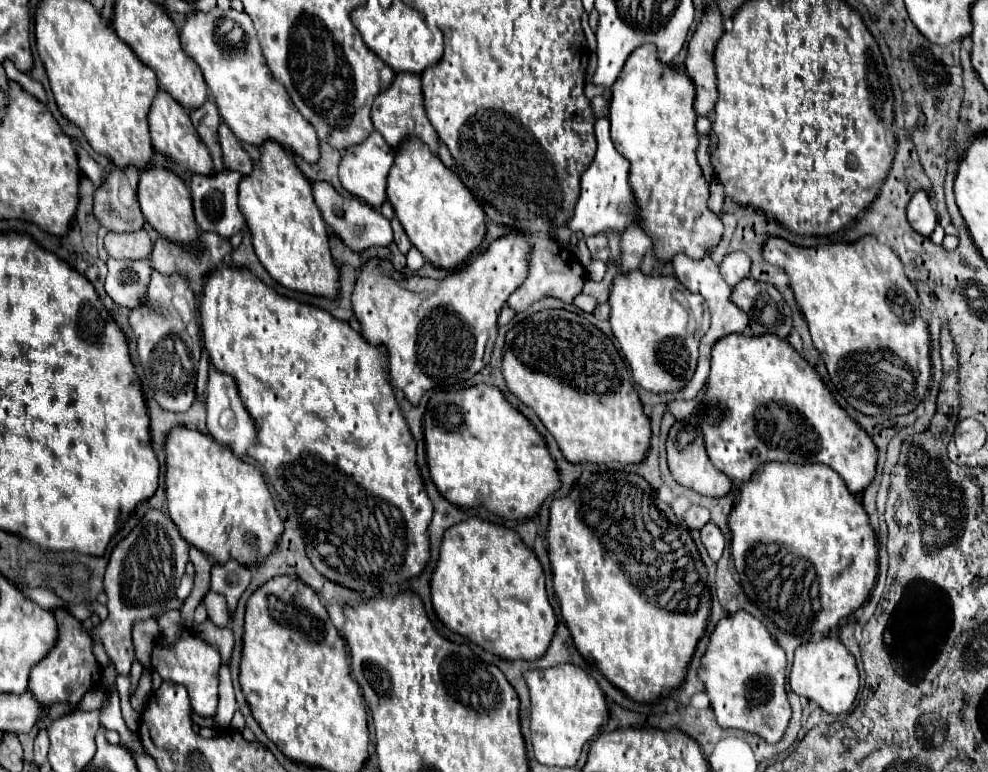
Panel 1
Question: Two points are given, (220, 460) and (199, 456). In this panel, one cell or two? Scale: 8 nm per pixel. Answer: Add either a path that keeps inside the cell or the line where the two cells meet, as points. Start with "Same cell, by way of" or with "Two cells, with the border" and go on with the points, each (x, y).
Same cell, by way of (206, 459)

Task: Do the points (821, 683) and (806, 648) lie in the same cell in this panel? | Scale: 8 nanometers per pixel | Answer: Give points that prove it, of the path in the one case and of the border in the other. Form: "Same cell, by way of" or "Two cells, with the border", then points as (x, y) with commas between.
Same cell, by way of (811, 664)

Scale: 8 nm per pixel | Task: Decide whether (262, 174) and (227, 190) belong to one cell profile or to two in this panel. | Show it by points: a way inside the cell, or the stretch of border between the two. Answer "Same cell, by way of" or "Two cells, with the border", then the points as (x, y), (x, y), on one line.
Two cells, with the border (242, 176), (242, 179), (240, 180), (238, 186), (238, 202), (241, 213), (245, 216), (246, 219), (245, 227)

